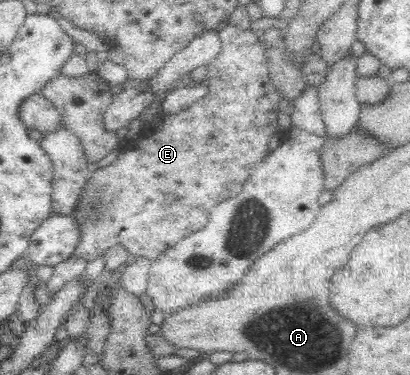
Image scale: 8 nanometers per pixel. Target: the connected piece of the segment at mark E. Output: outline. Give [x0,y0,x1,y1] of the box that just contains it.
[70,29,283,261]

